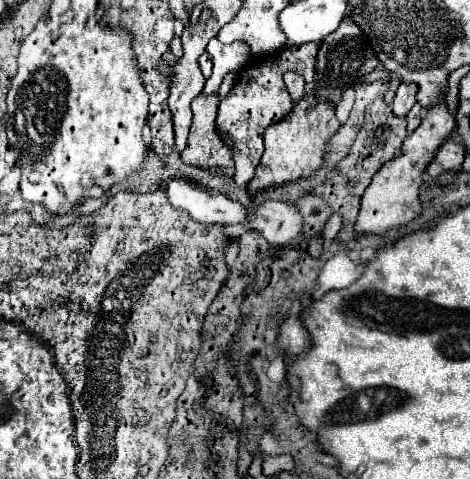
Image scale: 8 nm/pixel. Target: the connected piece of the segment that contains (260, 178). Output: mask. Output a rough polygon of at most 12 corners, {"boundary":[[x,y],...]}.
{"boundary":[[306,93],[264,131],[248,193],[312,177],[340,121]]}

